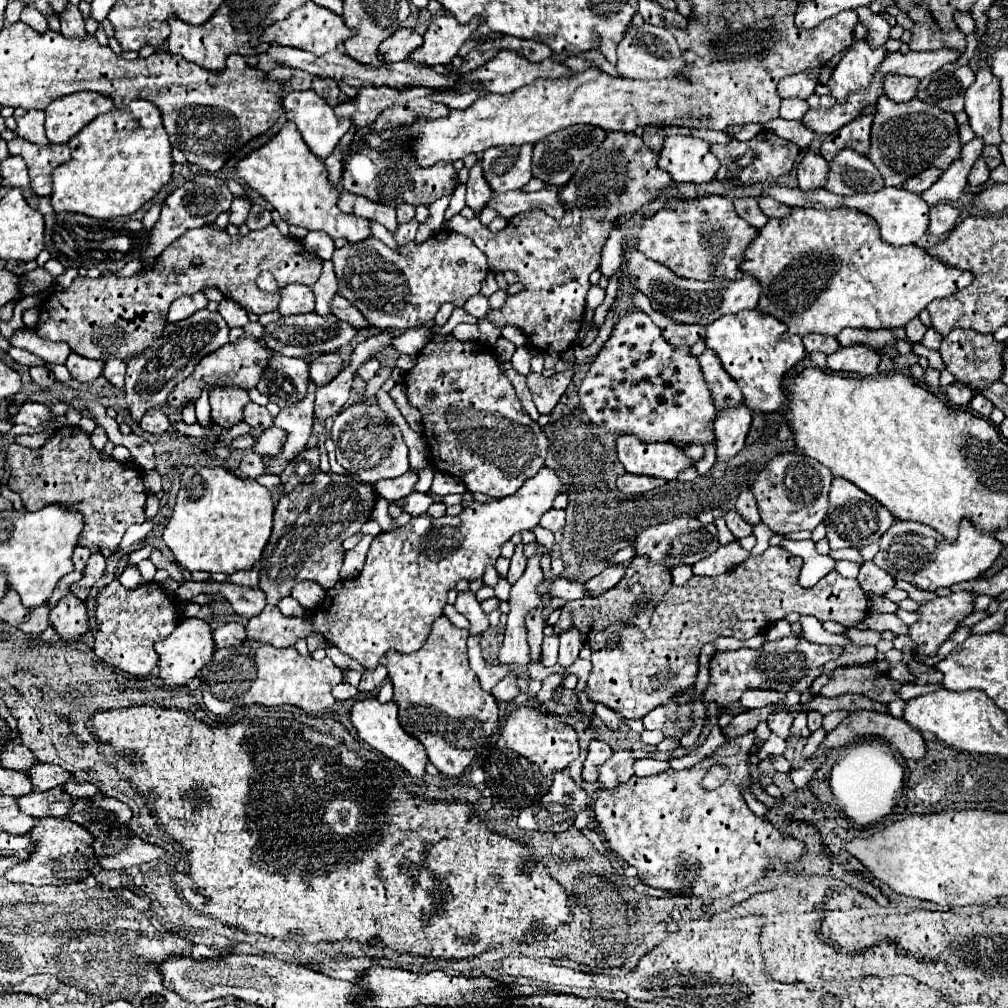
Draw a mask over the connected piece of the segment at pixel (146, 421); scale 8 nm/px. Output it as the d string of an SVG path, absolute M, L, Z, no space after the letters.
M151 409L143 415L143 419L139 421L141 429L147 431L147 433L165 433L171 423L169 423L169 417L161 411L161 409Z

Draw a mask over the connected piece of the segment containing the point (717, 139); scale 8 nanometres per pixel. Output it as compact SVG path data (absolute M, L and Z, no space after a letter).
M691 131L691 135L701 137L701 139L709 141L709 143L727 143L727 139L731 139L723 131Z

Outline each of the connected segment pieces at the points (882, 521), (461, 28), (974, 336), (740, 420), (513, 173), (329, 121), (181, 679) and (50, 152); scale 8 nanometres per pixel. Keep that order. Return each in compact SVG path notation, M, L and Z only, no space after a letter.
M841 477L833 479L829 493L829 511L825 517L827 539L831 549L843 549L843 547L863 549L865 545L879 541L879 535L883 535L883 531L887 531L887 527L891 527L893 521L895 521L893 513L887 507L883 507L875 497L867 495L847 479Z
M451 15L435 17L423 35L425 43L411 55L411 59L421 65L449 65L481 23L481 17L471 19L471 23L459 23Z
M955 327L947 337L943 337L939 353L943 355L945 369L949 373L953 373L953 377L959 383L965 383L971 389L985 389L991 383L1001 381L1005 349L1007 349L1007 343L995 341L995 337L991 333L979 333L979 331Z
M745 403L717 411L715 449L717 449L719 461L731 459L743 449L749 425L751 425L751 409Z
M533 143L515 147L491 147L481 155L483 175L495 193L521 189L529 183Z
M291 91L285 99L283 99L283 109L287 113L287 119L293 121L297 125L297 129L301 131L303 135L303 141L307 143L307 147L319 157L319 159L327 159L335 145L339 143L339 139L349 131L351 127L351 119L345 119L345 117L337 117L333 113L333 107L323 99L319 97L315 91Z
M187 617L179 623L179 627L163 641L155 643L155 651L159 653L159 677L165 681L165 685L185 685L189 679L197 675L197 671L211 661L215 653L215 641L213 633L207 621L197 617Z
M15 137L9 141L9 151L21 155L27 163L31 189L39 197L49 197L51 193L51 173L55 167L69 161L69 147L67 143L49 143L49 145L35 145L27 139Z

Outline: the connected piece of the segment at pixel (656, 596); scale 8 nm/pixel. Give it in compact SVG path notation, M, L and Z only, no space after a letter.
M637 555L627 563L627 571L623 579L613 589L607 589L599 597L587 597L587 599L583 597L577 601L569 601L561 609L561 617L555 623L555 633L561 635L563 631L567 631L569 625L577 625L583 635L583 641L587 641L591 633L597 633L615 621L625 621L647 629L655 603L661 601L669 585L671 585L671 571L665 565L655 565L647 555Z

